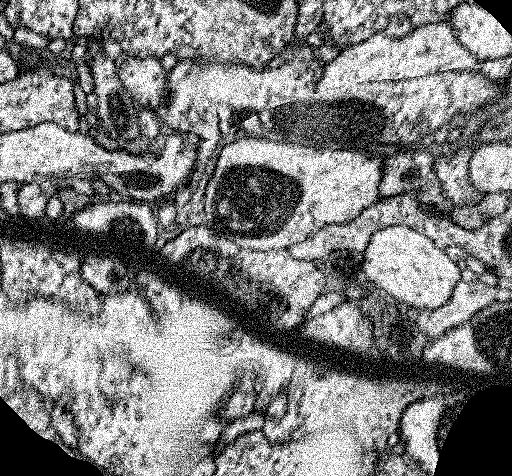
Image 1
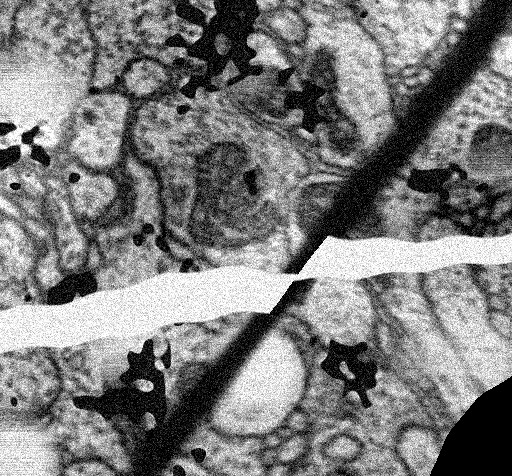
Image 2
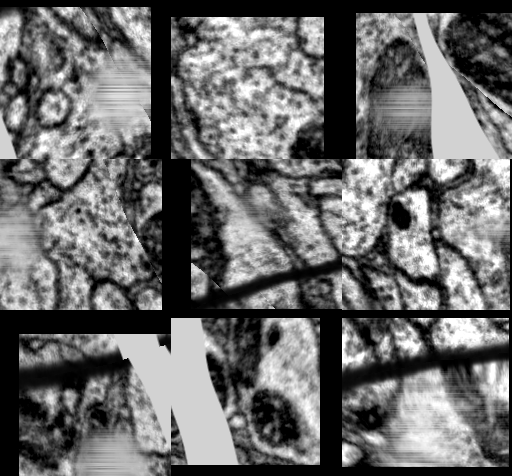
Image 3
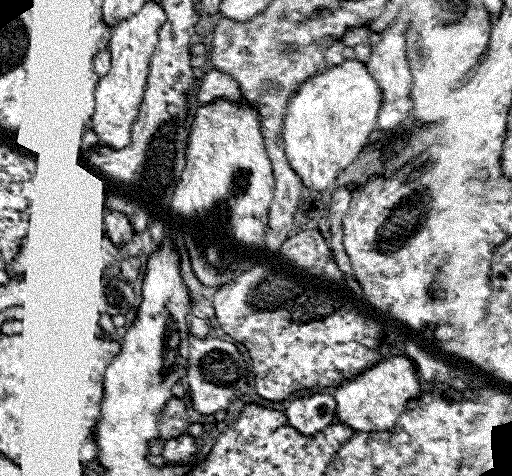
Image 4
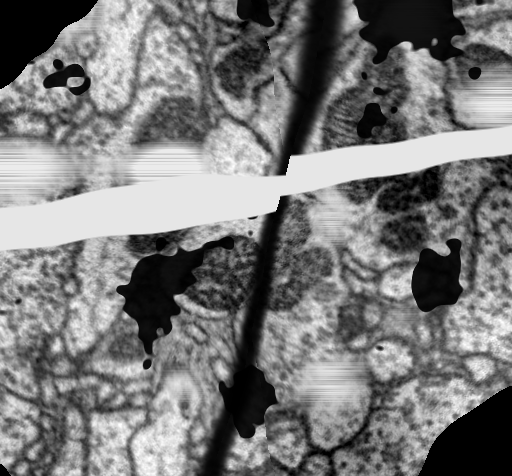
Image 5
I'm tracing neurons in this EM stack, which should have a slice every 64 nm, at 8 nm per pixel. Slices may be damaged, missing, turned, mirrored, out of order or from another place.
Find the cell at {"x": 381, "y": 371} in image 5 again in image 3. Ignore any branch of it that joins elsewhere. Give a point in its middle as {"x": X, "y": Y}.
{"x": 421, "y": 305}

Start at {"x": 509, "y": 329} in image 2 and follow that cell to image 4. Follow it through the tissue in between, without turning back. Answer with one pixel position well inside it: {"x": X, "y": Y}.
{"x": 102, "y": 62}

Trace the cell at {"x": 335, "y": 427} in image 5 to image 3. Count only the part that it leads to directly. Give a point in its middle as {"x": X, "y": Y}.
{"x": 410, "y": 249}

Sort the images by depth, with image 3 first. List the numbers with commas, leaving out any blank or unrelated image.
3, 2, 4, 1, 5

